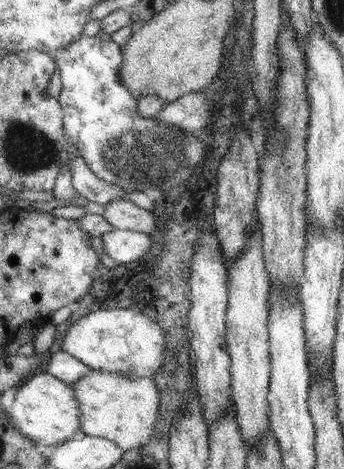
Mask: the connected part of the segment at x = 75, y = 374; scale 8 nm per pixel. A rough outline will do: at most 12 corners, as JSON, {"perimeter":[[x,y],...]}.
{"perimeter":[[52,348],[41,365],[68,386],[91,369]]}

